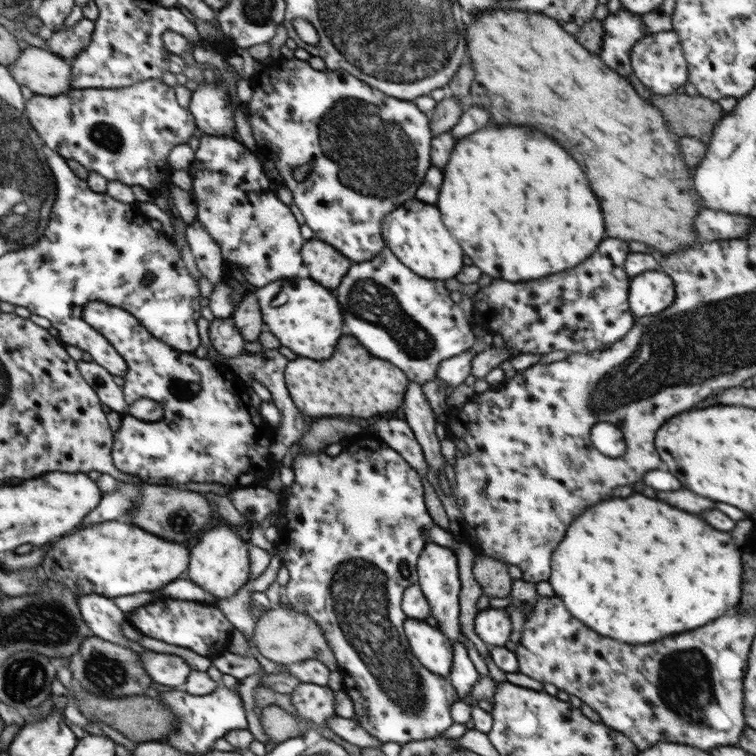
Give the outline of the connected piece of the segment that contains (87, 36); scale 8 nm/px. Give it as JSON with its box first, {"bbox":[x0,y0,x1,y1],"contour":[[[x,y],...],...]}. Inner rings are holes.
{"bbox":[46,17,96,61],"contour":[[[83,17],[72,28],[54,33],[47,40],[46,48],[70,61],[90,45],[95,31],[96,22]]]}

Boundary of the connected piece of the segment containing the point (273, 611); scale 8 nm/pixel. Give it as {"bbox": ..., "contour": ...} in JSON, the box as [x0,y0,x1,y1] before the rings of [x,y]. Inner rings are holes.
{"bbox":[254,606,339,671],"contour":[[[288,606],[270,607],[262,612],[254,628],[254,641],[260,654],[272,662],[288,665],[314,659],[324,662],[331,671],[339,670],[338,662],[320,625],[310,615],[296,612]]]}

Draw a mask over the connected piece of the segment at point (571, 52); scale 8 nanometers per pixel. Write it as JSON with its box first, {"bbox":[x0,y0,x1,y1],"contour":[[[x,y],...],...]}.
{"bbox":[468,10,702,256],"contour":[[[494,10],[494,12],[484,12],[478,18],[472,20],[472,26],[468,28],[468,48],[470,48],[470,60],[474,64],[476,70],[476,78],[474,78],[470,87],[469,106],[484,108],[492,114],[492,122],[496,124],[528,124],[534,126],[550,136],[554,136],[582,166],[582,170],[586,172],[594,194],[600,200],[600,206],[604,210],[604,220],[606,220],[606,232],[612,238],[620,238],[620,240],[634,240],[634,242],[642,242],[648,248],[657,250],[663,256],[674,255],[676,252],[688,250],[688,248],[699,244],[698,235],[694,236],[694,218],[696,214],[702,210],[702,202],[698,200],[698,192],[694,192],[694,188],[690,190],[690,172],[688,166],[684,164],[684,158],[680,156],[680,148],[678,148],[679,134],[672,134],[668,121],[664,119],[658,108],[655,108],[649,101],[641,98],[636,94],[635,88],[630,84],[628,78],[620,76],[616,71],[608,68],[606,63],[600,60],[600,57],[586,50],[581,44],[578,44],[576,38],[563,30],[561,22],[544,15],[535,15],[534,13],[512,12],[512,10]]]}

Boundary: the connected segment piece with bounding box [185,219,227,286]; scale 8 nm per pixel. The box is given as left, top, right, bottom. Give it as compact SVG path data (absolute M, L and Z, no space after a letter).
M198 219L186 225L185 237L190 244L201 276L207 278L213 286L225 280L227 278L227 273L223 270L225 261L218 244L210 238L204 225Z

